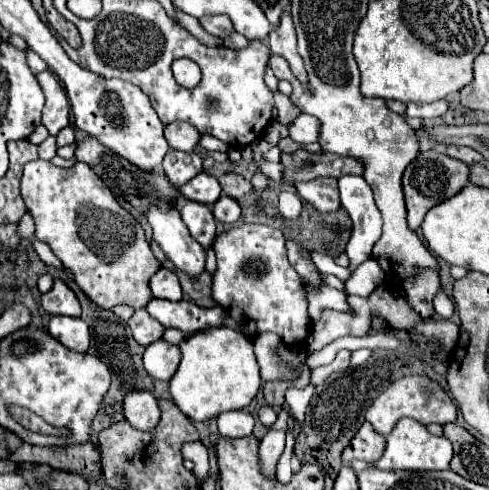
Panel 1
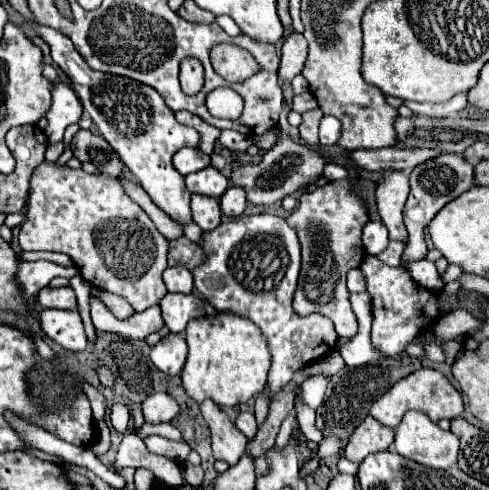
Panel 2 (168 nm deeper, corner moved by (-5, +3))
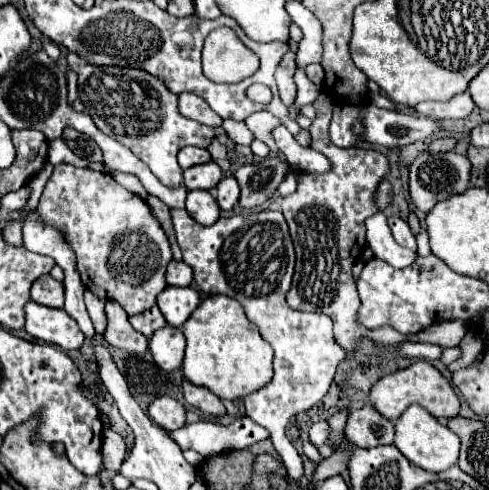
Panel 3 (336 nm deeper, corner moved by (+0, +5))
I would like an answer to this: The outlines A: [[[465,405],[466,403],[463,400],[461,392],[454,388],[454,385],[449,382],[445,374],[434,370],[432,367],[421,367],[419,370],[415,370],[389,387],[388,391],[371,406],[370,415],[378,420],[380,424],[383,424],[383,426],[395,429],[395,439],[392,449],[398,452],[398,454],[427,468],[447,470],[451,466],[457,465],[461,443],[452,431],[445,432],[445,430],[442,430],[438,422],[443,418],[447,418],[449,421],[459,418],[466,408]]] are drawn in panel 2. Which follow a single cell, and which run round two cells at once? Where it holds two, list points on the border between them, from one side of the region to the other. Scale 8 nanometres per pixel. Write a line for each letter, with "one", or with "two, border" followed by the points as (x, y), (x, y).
A: two, border (437, 423), (423, 411), (411, 409), (394, 428)

